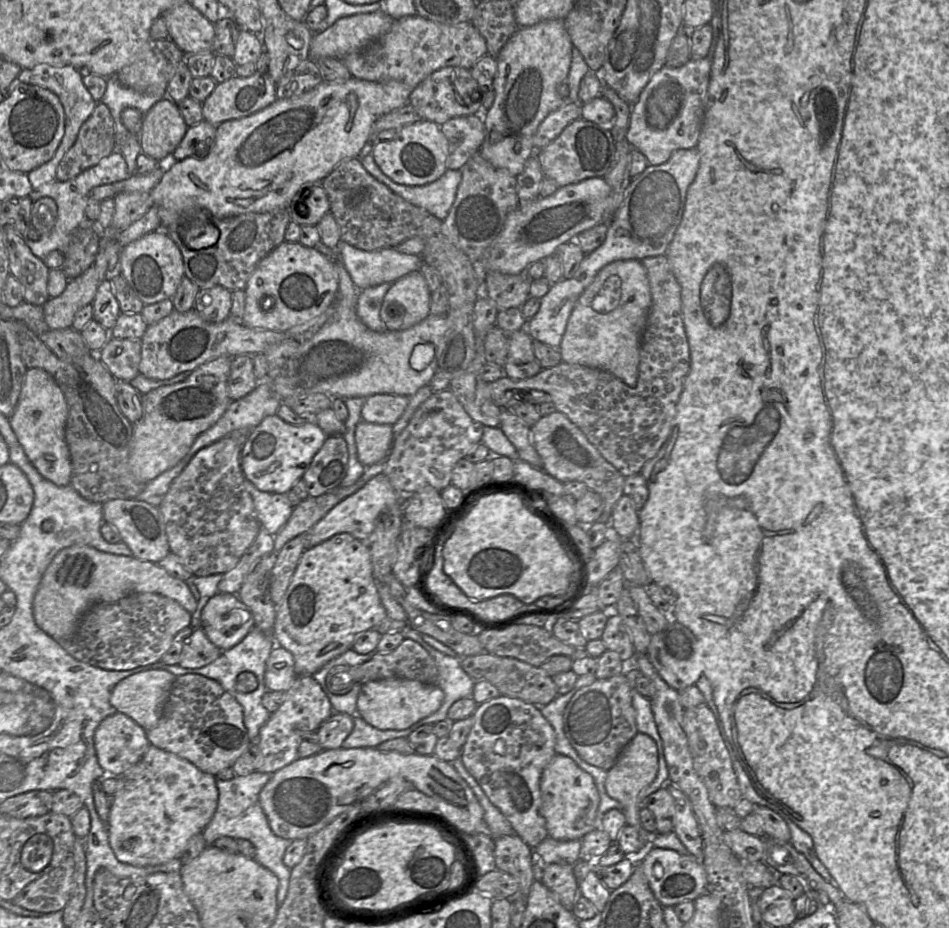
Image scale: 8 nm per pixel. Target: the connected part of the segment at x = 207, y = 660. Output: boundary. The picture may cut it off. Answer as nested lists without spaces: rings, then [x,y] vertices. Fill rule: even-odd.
[[[201,627],[193,629],[191,636],[185,639],[180,654],[179,666],[183,668],[201,668],[214,662],[222,650],[216,647]]]

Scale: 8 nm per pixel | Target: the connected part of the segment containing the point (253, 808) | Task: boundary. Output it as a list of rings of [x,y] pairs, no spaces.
[[[253,772],[247,776],[235,776],[227,781],[217,779],[218,805],[211,821],[202,833],[207,846],[213,845],[215,840],[222,836],[250,841],[256,849],[255,860],[274,873],[279,880],[277,890],[277,905],[279,907],[284,902],[289,887],[291,869],[283,863],[283,856],[292,840],[281,838],[272,831],[261,807],[259,794],[271,777],[272,774]]]

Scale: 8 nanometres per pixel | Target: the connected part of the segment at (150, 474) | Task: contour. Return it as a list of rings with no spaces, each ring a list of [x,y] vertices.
[[[221,356],[190,372],[182,382],[161,386],[142,395],[142,416],[133,424],[129,467],[142,483],[148,483],[174,467],[189,451],[195,439],[213,426],[232,400],[227,391],[231,356]]]

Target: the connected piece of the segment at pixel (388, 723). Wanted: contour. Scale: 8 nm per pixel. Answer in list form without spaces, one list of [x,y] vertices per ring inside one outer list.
[[[388,678],[367,682],[357,699],[358,714],[379,730],[405,730],[434,714],[444,702],[444,692],[438,685],[417,680]]]

